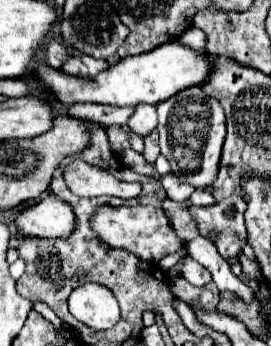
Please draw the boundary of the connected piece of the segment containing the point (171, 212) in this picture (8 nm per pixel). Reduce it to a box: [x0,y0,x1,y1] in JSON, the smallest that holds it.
[163,197,199,243]

